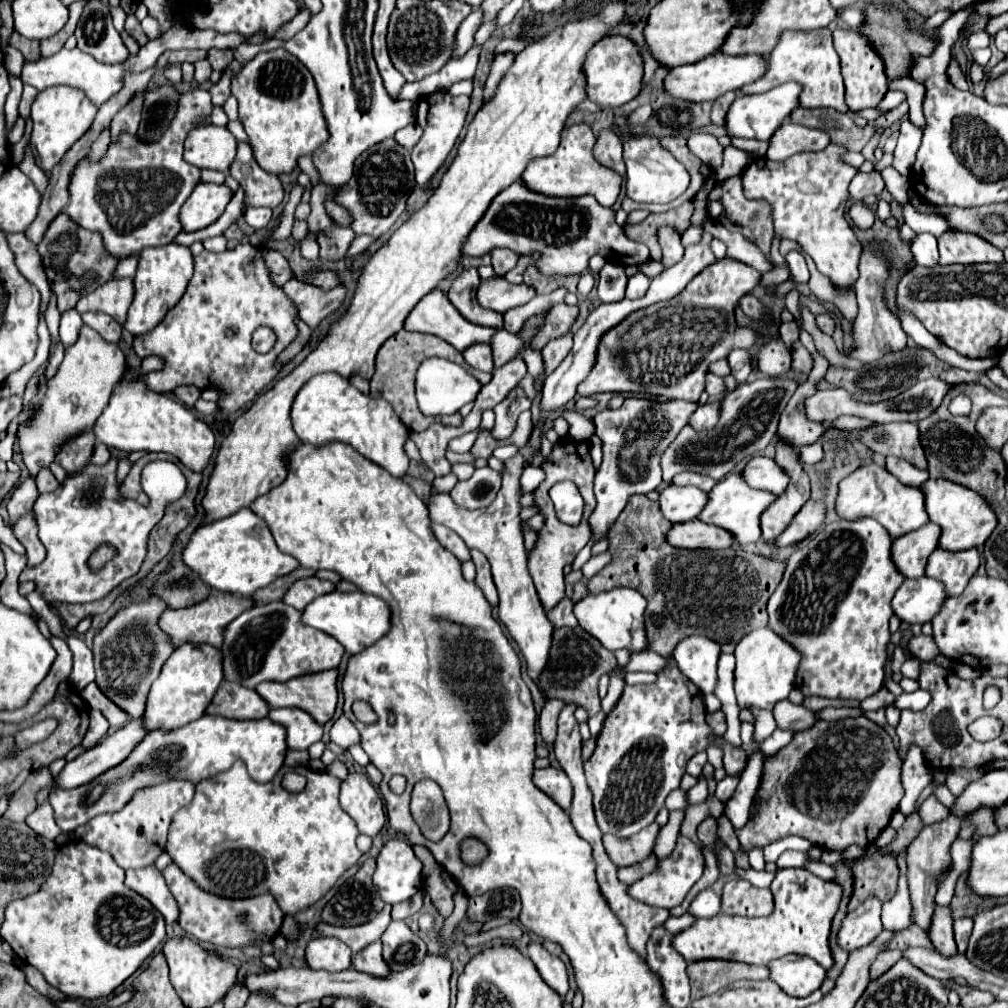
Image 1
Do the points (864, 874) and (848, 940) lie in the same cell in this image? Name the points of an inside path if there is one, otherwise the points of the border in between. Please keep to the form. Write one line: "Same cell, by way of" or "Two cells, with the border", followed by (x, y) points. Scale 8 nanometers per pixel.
Two cells, with the border (849, 911), (854, 910), (858, 905), (861, 905), (861, 902), (864, 902), (868, 897), (880, 898), (882, 903)

